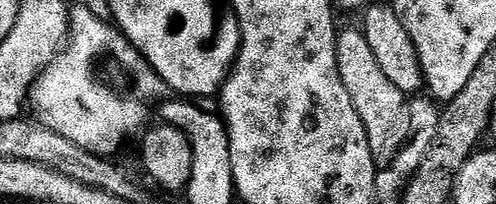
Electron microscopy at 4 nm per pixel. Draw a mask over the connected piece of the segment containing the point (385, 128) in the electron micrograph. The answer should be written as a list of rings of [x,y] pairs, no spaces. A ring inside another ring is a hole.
[[[359,27],[348,28],[339,33],[336,38],[336,57],[338,58],[338,70],[342,74],[342,84],[346,86],[346,90],[350,90],[350,98],[354,102],[354,110],[358,110],[358,118],[362,118],[362,126],[366,130],[366,138],[370,142],[370,150],[373,154],[380,154],[383,148],[388,147],[396,140],[396,135],[400,132],[400,127],[405,127],[406,124],[406,93],[402,90],[398,90],[398,86],[394,86],[394,82],[390,82],[390,78],[386,78],[386,73],[382,71],[382,66],[378,66],[378,58],[374,58],[374,50],[370,50],[370,42],[366,42],[363,31]]]

